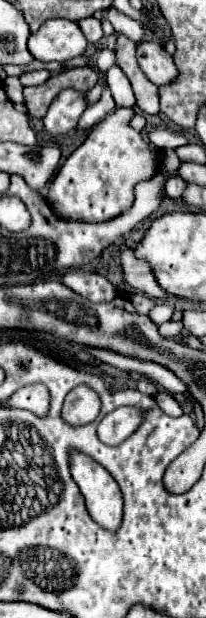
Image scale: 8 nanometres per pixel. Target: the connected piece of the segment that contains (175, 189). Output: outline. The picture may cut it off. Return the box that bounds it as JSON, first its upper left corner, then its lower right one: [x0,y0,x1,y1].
[164,177,186,199]

